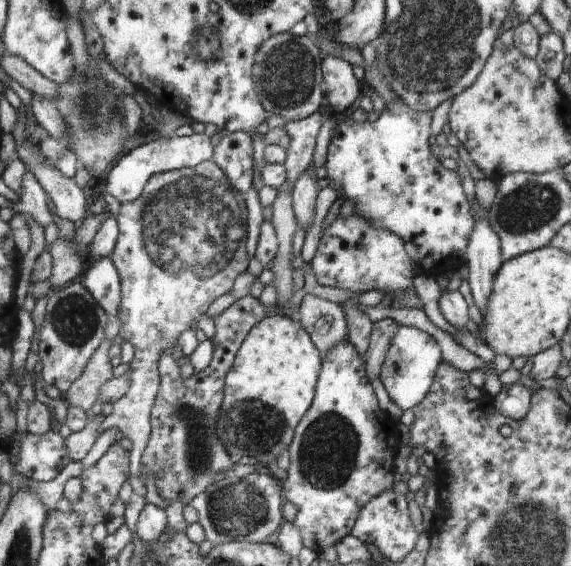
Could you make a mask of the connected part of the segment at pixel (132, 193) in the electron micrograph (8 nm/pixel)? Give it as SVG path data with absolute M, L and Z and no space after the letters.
M193 133L183 137L173 134L142 144L121 156L118 163L112 168L106 182L107 193L114 196L120 204L134 202L142 194L148 179L153 175L170 173L180 170L184 166L188 168L188 166L196 166L204 161L211 161L213 148L210 137L205 133Z

